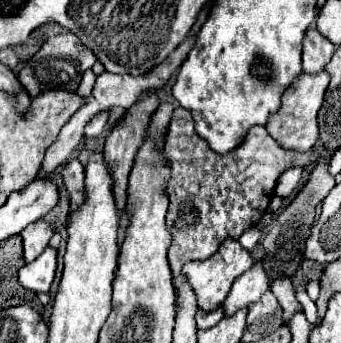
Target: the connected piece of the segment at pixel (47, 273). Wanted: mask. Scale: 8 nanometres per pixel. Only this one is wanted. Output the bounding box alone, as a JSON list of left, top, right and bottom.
[19,246,57,292]

